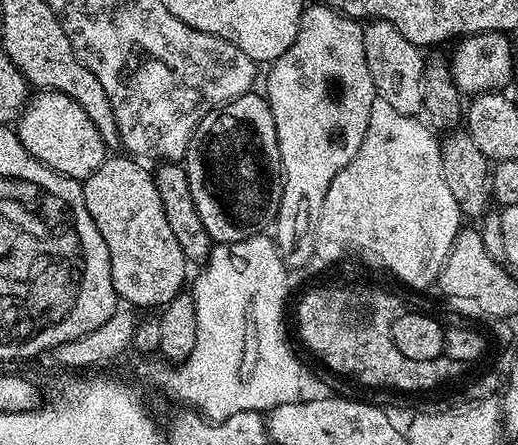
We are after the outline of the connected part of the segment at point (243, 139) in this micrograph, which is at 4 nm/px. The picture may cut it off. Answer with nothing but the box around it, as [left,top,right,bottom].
[183,93,281,244]

